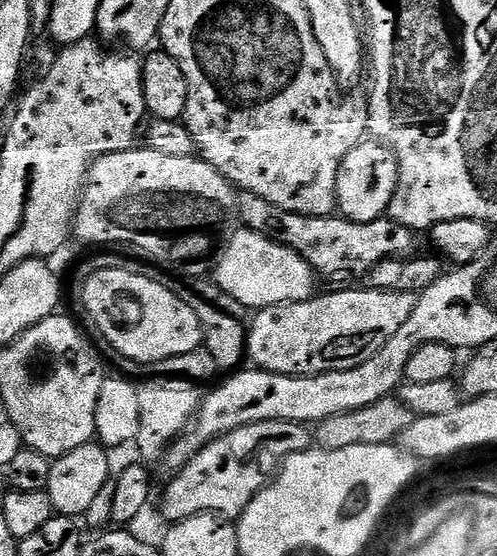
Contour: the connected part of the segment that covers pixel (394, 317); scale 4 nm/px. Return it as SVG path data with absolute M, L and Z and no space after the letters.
M341 287L329 291L326 297L314 295L307 301L272 305L256 310L247 329L247 357L256 368L266 373L282 373L288 377L314 377L320 373L334 373L354 369L371 359L407 323L415 311L417 297L412 293L382 291L368 287Z

